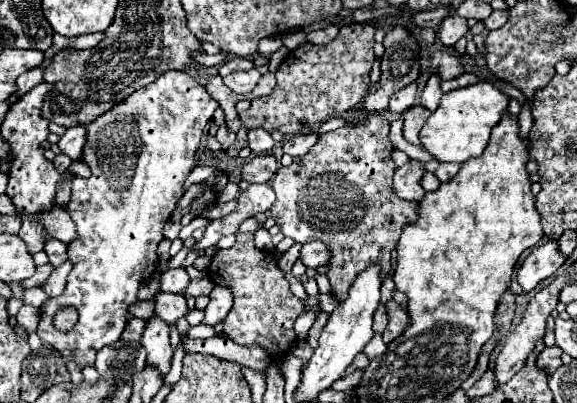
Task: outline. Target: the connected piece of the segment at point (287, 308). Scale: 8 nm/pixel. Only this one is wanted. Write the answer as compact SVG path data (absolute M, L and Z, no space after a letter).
M237 233L237 241L231 249L219 249L209 265L209 279L233 289L235 303L223 321L223 331L229 339L241 345L263 345L271 357L287 353L295 341L293 323L305 311L319 311L319 305L309 299L299 299L291 293L289 281L283 277L275 257L267 251L259 251L253 243L253 233Z

